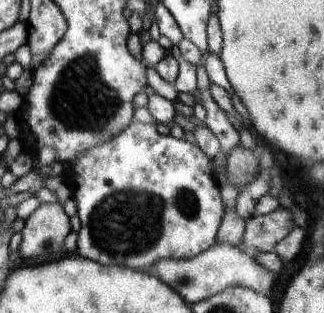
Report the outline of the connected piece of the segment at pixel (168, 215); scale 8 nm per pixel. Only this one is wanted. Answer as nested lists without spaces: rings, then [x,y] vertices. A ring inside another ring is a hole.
[[[135,120],[131,121],[131,124],[124,131],[121,131],[121,134],[99,146],[84,150],[74,163],[63,163],[65,166],[63,178],[69,183],[73,195],[75,195],[73,198],[78,210],[76,216],[80,220],[75,254],[94,260],[103,266],[120,266],[141,271],[151,266],[157,259],[190,259],[205,252],[216,244],[217,230],[219,230],[220,221],[225,213],[221,193],[219,193],[220,184],[211,169],[211,164],[212,160],[195,143],[174,138],[157,124],[147,124]]]

